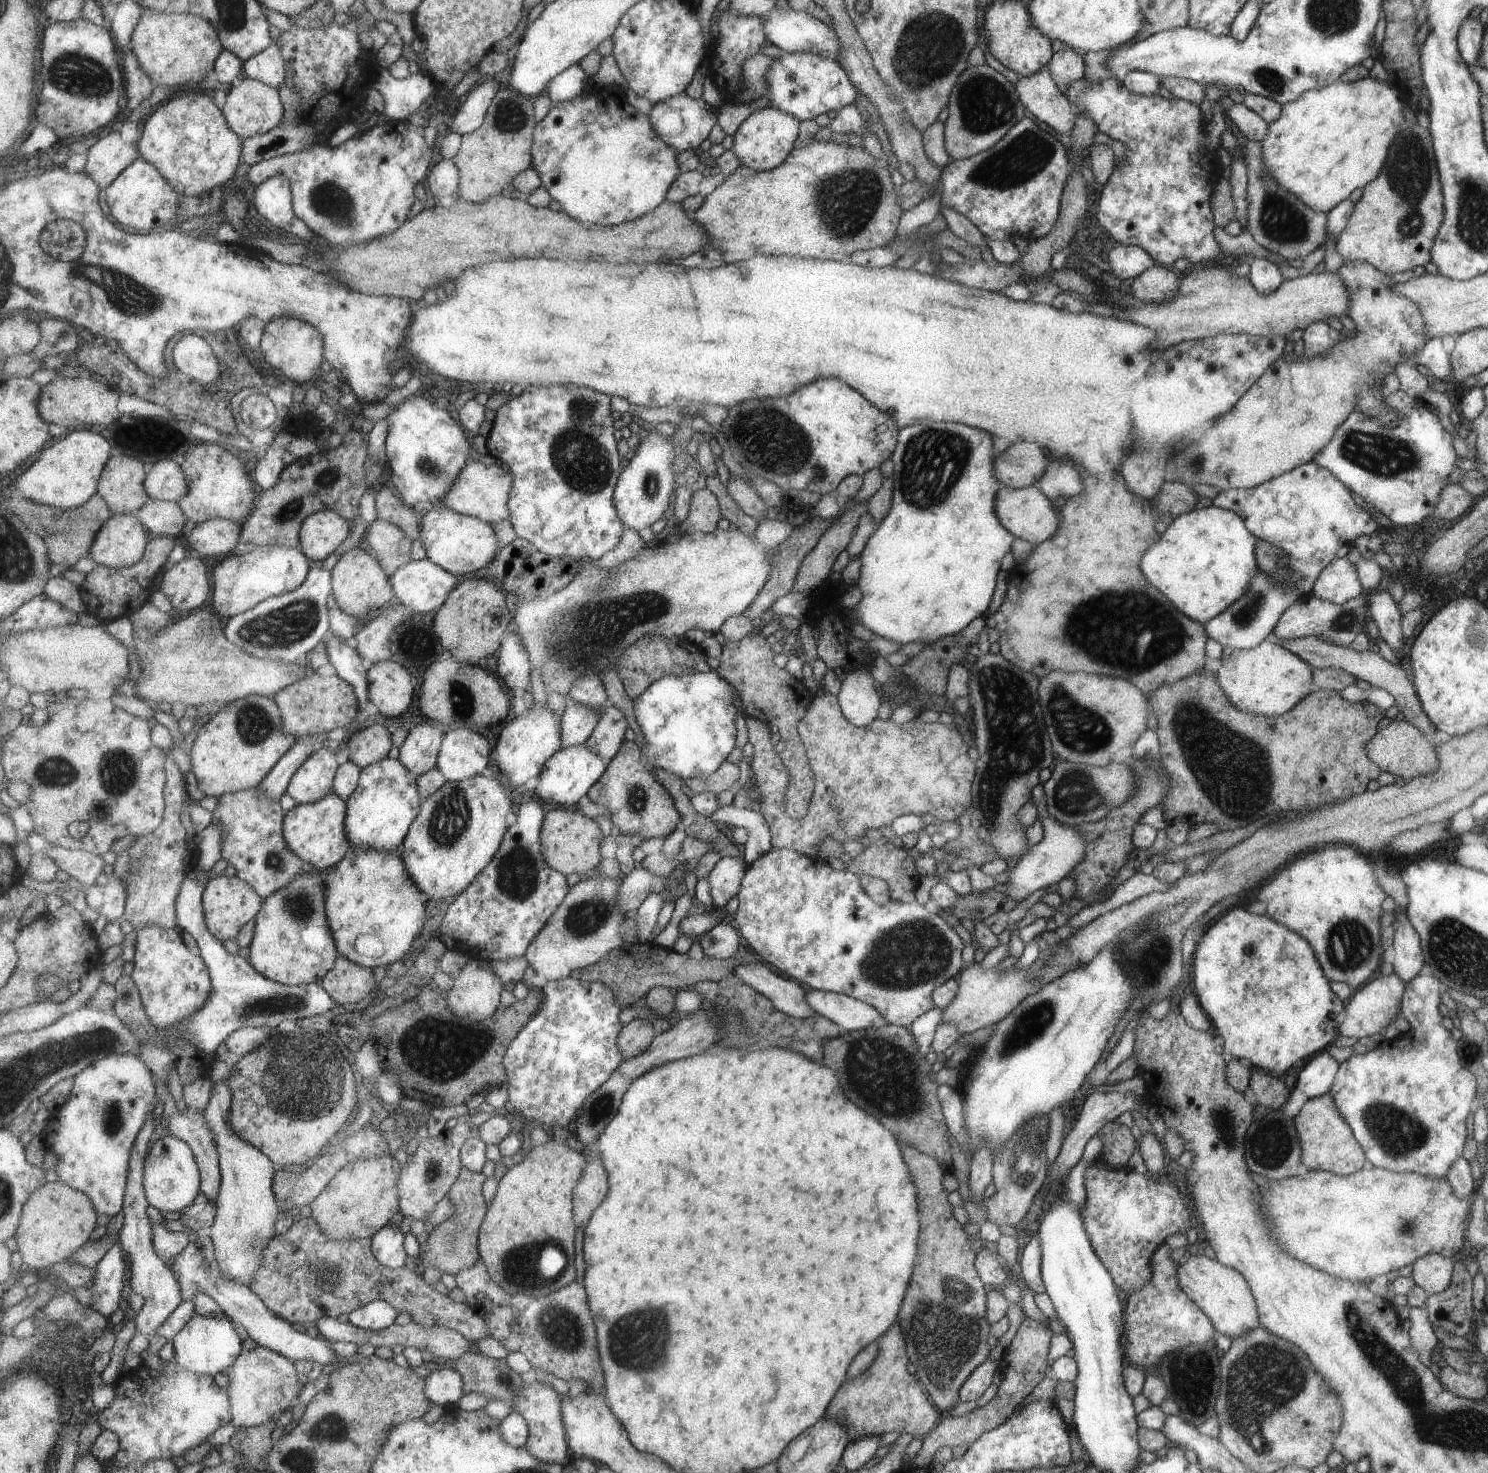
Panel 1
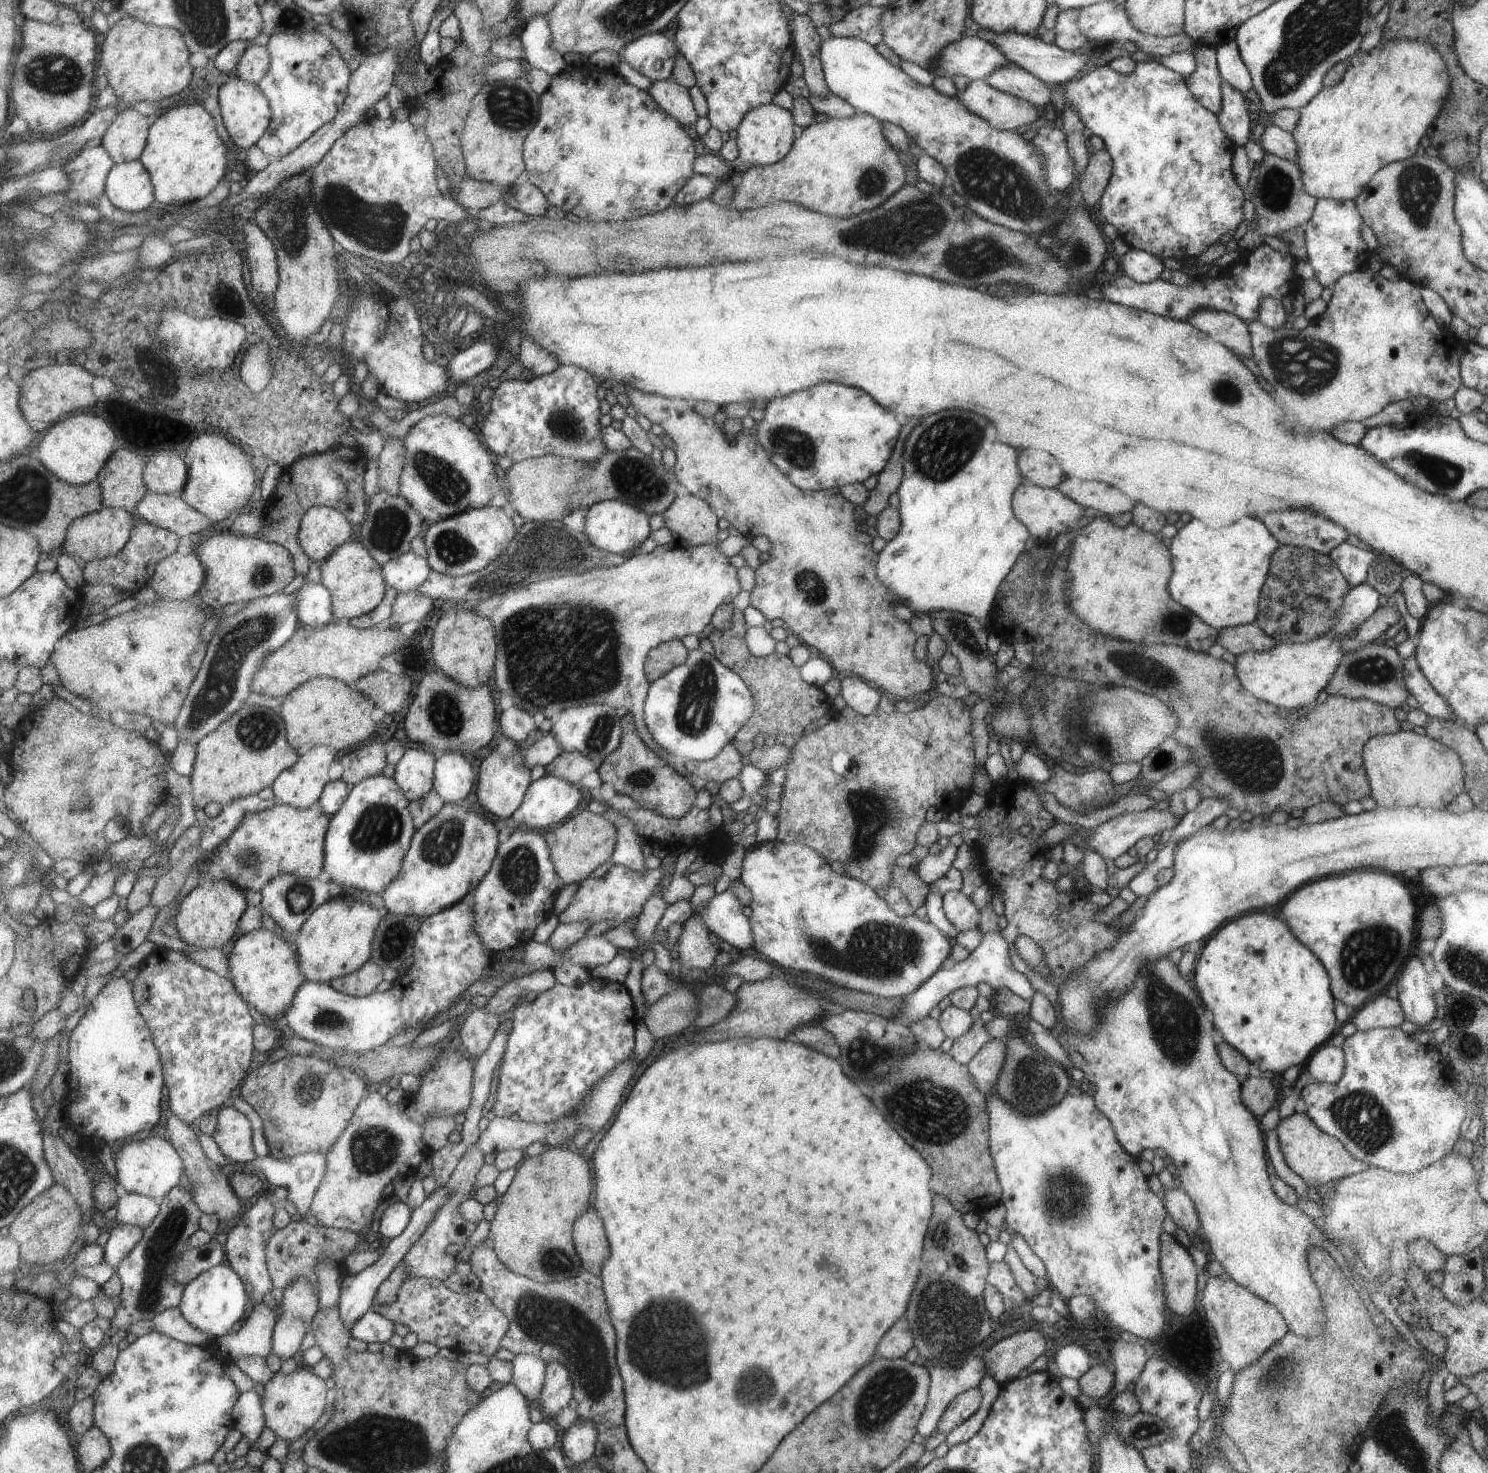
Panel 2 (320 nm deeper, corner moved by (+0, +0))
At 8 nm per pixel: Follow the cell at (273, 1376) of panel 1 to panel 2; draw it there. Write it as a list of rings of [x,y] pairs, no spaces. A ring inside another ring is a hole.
[[[296,1368],[291,1374],[275,1372],[273,1380],[264,1385],[261,1400],[266,1417],[266,1427],[287,1443],[294,1442],[318,1427],[330,1412],[333,1391],[327,1382],[312,1370]]]

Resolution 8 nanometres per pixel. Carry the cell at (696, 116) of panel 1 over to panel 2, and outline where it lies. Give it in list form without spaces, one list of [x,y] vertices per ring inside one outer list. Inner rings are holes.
[[[674,79],[652,83],[647,90],[664,110],[687,127],[697,124],[699,112],[689,89],[678,84]]]

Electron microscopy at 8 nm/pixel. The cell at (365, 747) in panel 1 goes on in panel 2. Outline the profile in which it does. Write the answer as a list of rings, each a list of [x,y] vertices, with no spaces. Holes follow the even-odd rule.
[[[373,739],[362,747],[353,748],[341,760],[340,764],[344,770],[342,780],[351,786],[365,781],[365,778],[382,774],[387,768],[387,744]]]

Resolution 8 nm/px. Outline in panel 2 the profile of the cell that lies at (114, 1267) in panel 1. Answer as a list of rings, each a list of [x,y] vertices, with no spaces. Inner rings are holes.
[[[129,1224],[119,1225],[109,1233],[110,1239],[105,1246],[105,1262],[118,1270],[125,1262],[125,1258],[130,1256],[135,1246],[143,1239],[145,1233],[141,1228]]]

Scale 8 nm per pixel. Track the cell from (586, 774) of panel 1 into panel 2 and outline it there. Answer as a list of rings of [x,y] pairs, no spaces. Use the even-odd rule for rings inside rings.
[[[545,773],[529,786],[519,812],[525,814],[527,828],[546,832],[569,818],[579,808],[583,794],[576,783],[557,774]]]

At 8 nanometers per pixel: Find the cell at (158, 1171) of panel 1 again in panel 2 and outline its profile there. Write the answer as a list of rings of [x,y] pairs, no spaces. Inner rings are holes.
[[[151,1134],[142,1140],[129,1140],[125,1146],[121,1146],[115,1163],[117,1182],[127,1193],[148,1196],[158,1202],[161,1202],[175,1186],[180,1185],[186,1173],[184,1159],[176,1147],[169,1140]]]

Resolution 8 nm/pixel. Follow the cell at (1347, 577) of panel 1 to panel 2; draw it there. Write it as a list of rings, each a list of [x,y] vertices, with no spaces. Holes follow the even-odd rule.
[[[1343,542],[1332,550],[1329,558],[1339,568],[1341,575],[1347,580],[1349,588],[1353,588],[1367,581],[1368,570],[1376,559],[1376,552]]]

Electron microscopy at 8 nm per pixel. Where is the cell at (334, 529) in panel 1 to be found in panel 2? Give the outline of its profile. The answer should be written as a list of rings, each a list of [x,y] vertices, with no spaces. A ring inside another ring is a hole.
[[[318,505],[305,514],[299,541],[312,561],[323,562],[357,531],[358,527],[338,509]]]

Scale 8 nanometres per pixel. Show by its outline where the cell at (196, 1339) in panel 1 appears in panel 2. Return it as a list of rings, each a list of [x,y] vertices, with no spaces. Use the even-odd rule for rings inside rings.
[[[226,1260],[201,1274],[199,1278],[195,1278],[185,1288],[179,1308],[181,1308],[183,1316],[193,1326],[197,1326],[205,1334],[209,1334],[211,1339],[218,1341],[219,1338],[227,1336],[231,1332],[231,1328],[235,1326],[236,1322],[240,1322],[241,1318],[245,1319],[248,1317],[248,1303],[249,1296],[244,1280],[241,1279],[241,1276],[237,1274]]]

